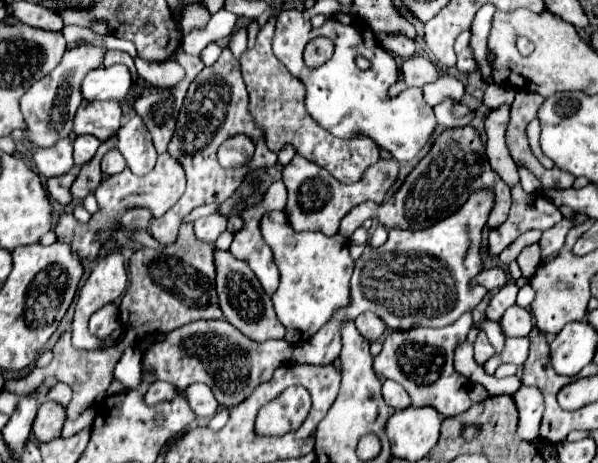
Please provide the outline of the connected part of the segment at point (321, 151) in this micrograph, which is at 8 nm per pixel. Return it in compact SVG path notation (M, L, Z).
M272 17L256 37L254 49L246 51L240 57L242 65L242 77L246 79L246 87L250 93L250 115L254 117L256 125L264 131L266 145L278 153L282 145L290 143L298 149L300 155L308 157L310 161L318 163L320 167L328 169L338 181L342 183L354 183L362 177L362 173L374 165L380 159L380 149L370 141L370 137L350 137L350 141L340 137L330 137L326 129L322 129L304 107L304 95L306 87L302 81L292 77L292 73L274 57L272 53L272 37L274 37L276 17Z

